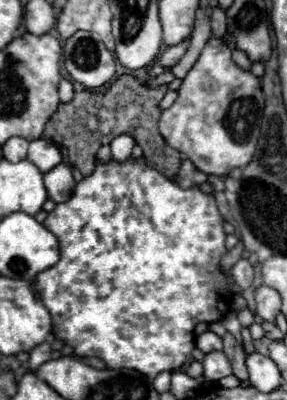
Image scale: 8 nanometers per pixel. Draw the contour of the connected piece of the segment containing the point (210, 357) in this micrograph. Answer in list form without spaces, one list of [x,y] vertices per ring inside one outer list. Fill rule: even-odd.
[[[212,351],[212,353],[206,353],[204,355],[204,373],[202,377],[206,381],[218,381],[222,377],[228,377],[232,373],[232,367],[228,365],[228,359],[222,351]]]

